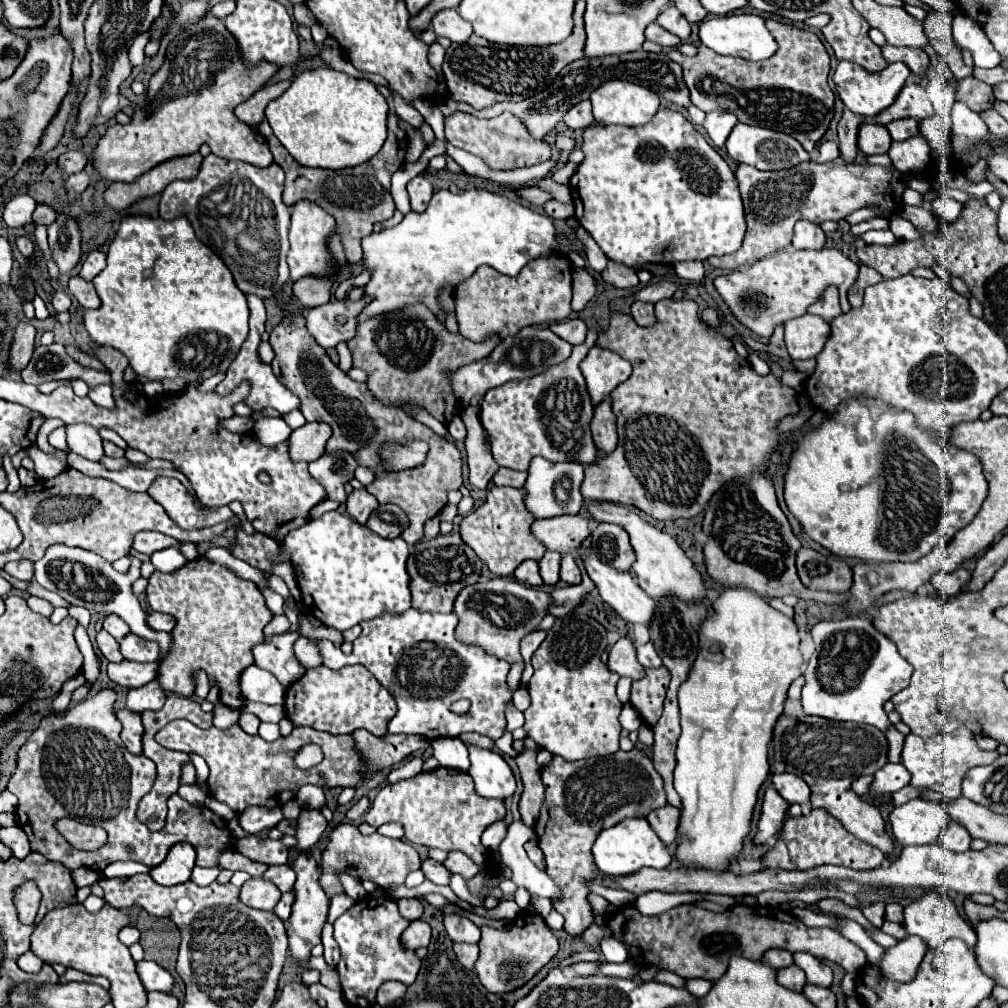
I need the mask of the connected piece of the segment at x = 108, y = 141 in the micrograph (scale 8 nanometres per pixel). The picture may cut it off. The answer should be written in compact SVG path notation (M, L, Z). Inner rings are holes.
M206 15L202 21L194 23L192 29L176 31L168 43L164 65L150 79L146 99L134 105L132 121L128 125L108 127L106 135L98 141L94 159L96 171L100 173L100 177L110 181L132 183L136 177L168 159L196 153L204 143L218 157L252 163L256 167L268 167L272 163L272 153L268 149L266 139L244 121L238 121L238 117L234 115L234 107L246 101L258 89L262 89L278 71L278 65L270 65L268 61L248 67L242 65L242 57L238 57L238 45L234 45L234 37L230 37L230 31L226 29L226 25L222 25L222 19L214 15Z

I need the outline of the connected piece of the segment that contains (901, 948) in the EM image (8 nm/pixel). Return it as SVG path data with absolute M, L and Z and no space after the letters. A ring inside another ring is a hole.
M910 935L908 939L886 949L886 953L882 955L880 967L886 973L886 977L906 983L914 979L914 973L918 973L918 965L924 953L926 953L924 941Z

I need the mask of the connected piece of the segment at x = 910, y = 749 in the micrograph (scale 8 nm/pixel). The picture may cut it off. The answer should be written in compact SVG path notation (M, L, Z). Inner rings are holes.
M954 729L950 733L936 733L934 737L918 737L910 733L906 737L904 751L902 751L902 765L910 771L912 785L938 791L948 799L958 799L962 793L960 783L966 771L976 765L988 765L998 757L1000 757L998 751L978 749L974 735L968 729Z

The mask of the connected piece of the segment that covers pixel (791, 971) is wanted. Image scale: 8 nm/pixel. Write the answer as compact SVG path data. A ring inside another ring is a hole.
M790 965L782 971L778 971L778 983L790 991L802 993L802 989L806 985L806 973L802 973L802 969L798 965Z

